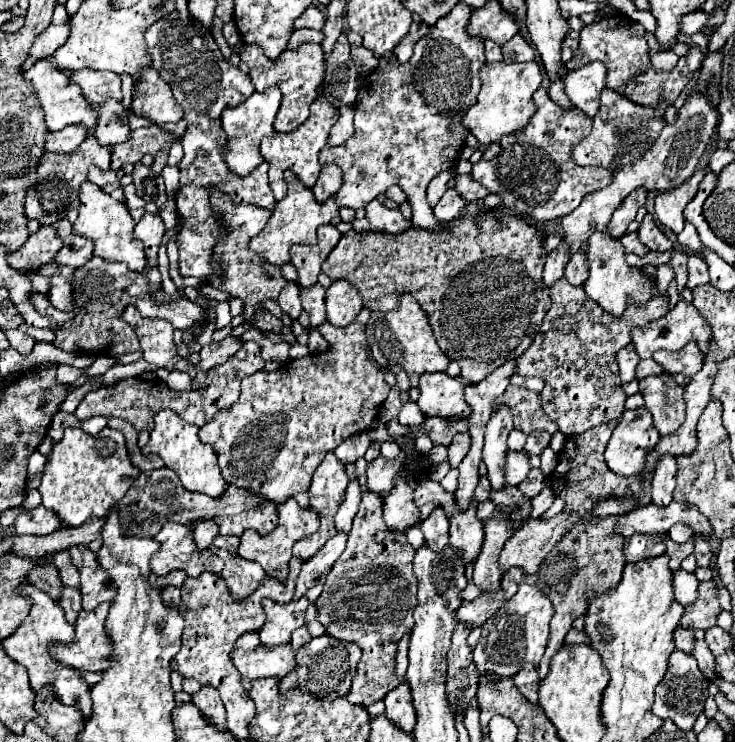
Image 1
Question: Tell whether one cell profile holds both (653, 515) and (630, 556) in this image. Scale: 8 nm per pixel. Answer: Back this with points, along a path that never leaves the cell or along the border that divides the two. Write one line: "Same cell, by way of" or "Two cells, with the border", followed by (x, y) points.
Two cells, with the border (626, 539), (631, 538), (631, 536), (634, 536), (635, 534), (665, 534)

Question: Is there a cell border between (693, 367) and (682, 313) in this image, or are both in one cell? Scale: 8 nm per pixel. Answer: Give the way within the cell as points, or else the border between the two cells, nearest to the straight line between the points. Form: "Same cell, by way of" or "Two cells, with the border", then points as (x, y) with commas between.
Two cells, with the border (652, 359), (655, 352), (680, 350), (688, 341), (695, 341), (704, 355)

